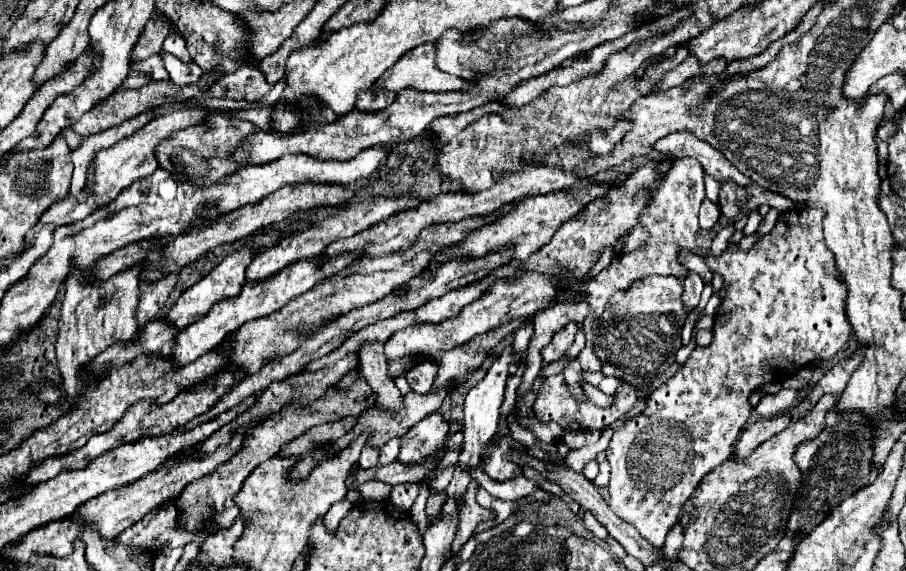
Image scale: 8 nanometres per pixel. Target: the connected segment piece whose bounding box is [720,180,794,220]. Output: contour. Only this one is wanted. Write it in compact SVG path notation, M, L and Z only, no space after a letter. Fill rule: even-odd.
M734 180L720 182L720 208L722 208L722 216L726 216L728 220L736 218L738 214L750 214L764 204L774 206L782 212L794 208L794 202L790 198L764 190L758 184L738 186Z

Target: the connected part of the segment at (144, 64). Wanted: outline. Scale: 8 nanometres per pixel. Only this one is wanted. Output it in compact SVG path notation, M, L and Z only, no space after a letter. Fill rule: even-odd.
M160 54L150 56L150 60L142 60L142 62L138 62L138 64L132 64L132 70L150 72L154 80L168 80L168 78L170 78L170 76L166 74L166 68L164 68L164 62L162 62L162 56L160 56Z

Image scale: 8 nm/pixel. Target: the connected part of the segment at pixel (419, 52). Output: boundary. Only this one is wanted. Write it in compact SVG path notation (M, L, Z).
M436 42L420 44L406 52L392 68L388 68L382 76L382 88L400 92L402 88L418 88L432 86L432 92L450 92L450 90L472 90L474 84L470 80L462 80L442 72L436 66Z

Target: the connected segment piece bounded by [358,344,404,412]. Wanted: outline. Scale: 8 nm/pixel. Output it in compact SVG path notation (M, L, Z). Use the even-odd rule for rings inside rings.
M364 344L358 356L362 360L362 376L376 394L376 406L388 412L402 410L402 394L394 384L394 378L388 376L388 364L382 356L382 344Z

